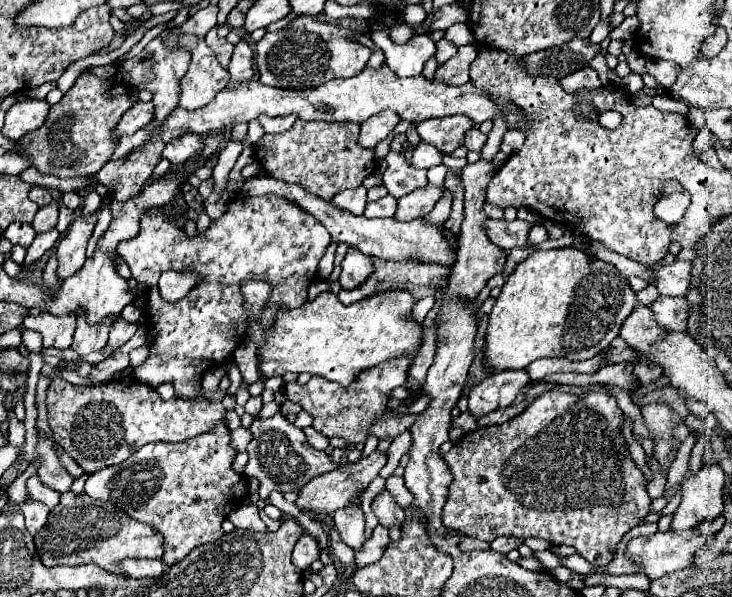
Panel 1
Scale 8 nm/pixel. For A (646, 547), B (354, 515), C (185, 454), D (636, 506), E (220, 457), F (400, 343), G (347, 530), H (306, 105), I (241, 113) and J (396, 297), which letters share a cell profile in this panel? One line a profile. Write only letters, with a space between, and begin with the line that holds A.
A
B G
C E
D
F J
H I

